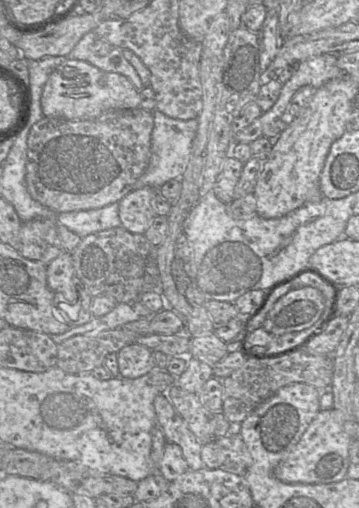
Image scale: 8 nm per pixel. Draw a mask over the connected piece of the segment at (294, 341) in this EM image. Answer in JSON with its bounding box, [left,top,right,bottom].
[247,327,313,355]

